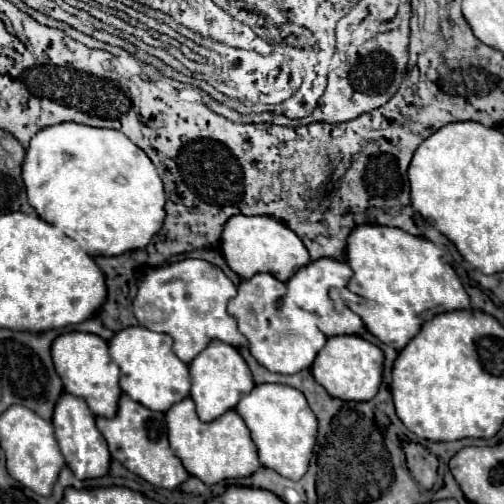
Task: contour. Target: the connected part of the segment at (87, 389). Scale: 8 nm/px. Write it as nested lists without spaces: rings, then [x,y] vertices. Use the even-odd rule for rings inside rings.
[[[65,333],[55,339],[51,355],[57,367],[57,375],[63,379],[65,393],[85,399],[89,409],[99,417],[111,419],[117,413],[117,399],[121,397],[119,367],[109,357],[107,341],[91,333]]]

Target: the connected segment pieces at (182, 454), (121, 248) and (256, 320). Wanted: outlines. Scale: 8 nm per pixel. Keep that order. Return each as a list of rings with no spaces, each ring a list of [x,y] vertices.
[[[185,397],[183,401],[175,403],[165,413],[165,417],[169,429],[169,443],[175,455],[181,459],[187,473],[201,479],[205,485],[215,485],[225,479],[249,477],[261,467],[255,443],[249,435],[249,429],[245,427],[245,421],[237,415],[237,411],[227,411],[219,419],[203,423],[195,413],[195,403],[189,397]]]
[[[59,123],[59,125],[53,125],[53,127],[45,127],[41,129],[33,139],[31,139],[31,145],[27,149],[27,155],[25,155],[25,163],[23,163],[23,181],[25,181],[25,189],[27,189],[27,201],[29,205],[37,211],[37,215],[63,229],[63,233],[67,237],[73,237],[75,241],[79,241],[79,245],[91,255],[121,255],[125,251],[133,251],[133,249],[143,249],[151,237],[161,229],[163,225],[163,219],[165,219],[165,191],[163,191],[163,183],[161,183],[161,177],[155,169],[155,165],[151,163],[151,159],[145,155],[143,149],[139,149],[137,145],[133,145],[121,131],[115,131],[115,129],[95,129],[95,127],[87,127],[87,125],[79,125],[79,123]]]
[[[257,273],[255,277],[241,281],[239,293],[229,301],[229,313],[237,317],[239,331],[247,337],[253,357],[273,373],[293,375],[309,369],[315,355],[327,343],[327,337],[319,331],[315,317],[299,307],[285,305],[285,283],[277,281],[269,273]]]

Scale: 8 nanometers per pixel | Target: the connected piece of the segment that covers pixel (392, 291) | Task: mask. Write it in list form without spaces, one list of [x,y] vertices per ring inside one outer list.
[[[383,225],[355,227],[347,239],[347,263],[355,273],[347,285],[349,291],[367,301],[351,305],[351,309],[363,319],[369,333],[395,351],[401,351],[421,331],[421,325],[435,315],[471,307],[469,295],[447,263],[443,249],[401,229]]]

